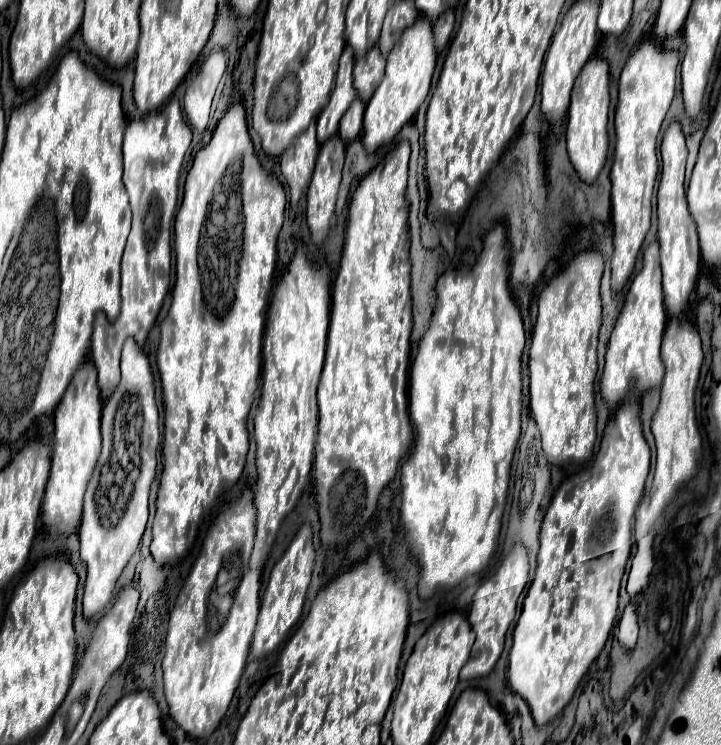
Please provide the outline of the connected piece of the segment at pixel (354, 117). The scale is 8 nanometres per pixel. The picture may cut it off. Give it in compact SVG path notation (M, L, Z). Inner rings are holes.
M355 99L355 103L351 103L351 107L347 109L347 115L343 115L343 123L339 125L339 137L345 143L359 137L361 123L363 123L363 107L365 103L361 99Z

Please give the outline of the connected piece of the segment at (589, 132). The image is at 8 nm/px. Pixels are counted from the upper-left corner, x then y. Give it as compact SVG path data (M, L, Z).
M591 57L575 81L569 105L569 123L567 123L567 153L579 177L585 183L593 183L607 157L607 113L609 113L609 69L607 61Z

